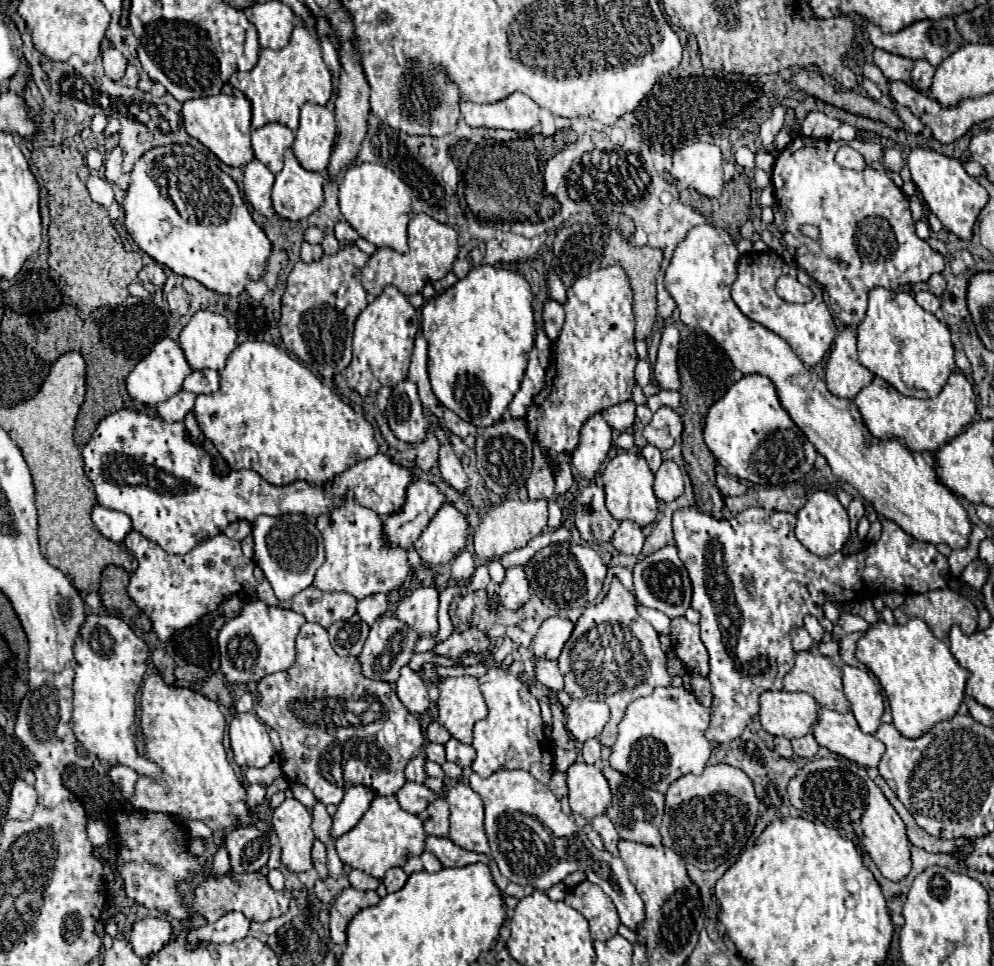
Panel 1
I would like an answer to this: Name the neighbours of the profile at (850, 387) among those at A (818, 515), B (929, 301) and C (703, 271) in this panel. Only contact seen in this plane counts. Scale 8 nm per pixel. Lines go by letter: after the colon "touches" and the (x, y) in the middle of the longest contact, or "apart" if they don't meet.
A: apart
B: apart
C: touches (835, 394)

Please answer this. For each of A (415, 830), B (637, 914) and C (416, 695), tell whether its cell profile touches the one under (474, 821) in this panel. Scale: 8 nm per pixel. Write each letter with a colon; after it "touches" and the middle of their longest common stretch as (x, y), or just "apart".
A: apart
B: touches (484, 817)
C: apart

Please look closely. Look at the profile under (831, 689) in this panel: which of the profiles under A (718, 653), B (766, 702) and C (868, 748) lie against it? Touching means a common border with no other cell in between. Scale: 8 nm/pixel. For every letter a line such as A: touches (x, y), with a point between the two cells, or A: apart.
A: touches (788, 672)
B: touches (804, 693)
C: touches (834, 710)

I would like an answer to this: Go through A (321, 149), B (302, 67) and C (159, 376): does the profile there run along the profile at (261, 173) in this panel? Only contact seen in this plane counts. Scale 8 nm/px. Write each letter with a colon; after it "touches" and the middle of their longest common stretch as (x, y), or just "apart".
A: apart
B: apart
C: apart

